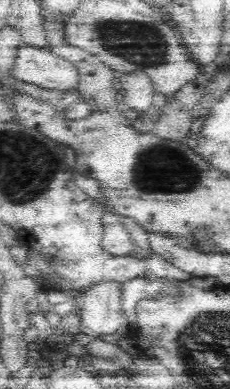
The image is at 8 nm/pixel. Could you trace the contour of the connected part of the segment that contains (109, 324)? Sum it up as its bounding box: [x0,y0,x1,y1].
[79,281,127,341]

